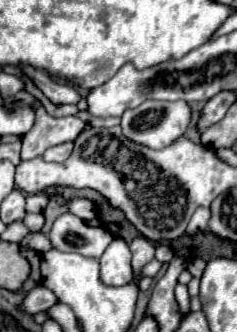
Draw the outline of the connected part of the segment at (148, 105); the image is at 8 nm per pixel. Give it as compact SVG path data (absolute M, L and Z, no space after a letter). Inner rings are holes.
M144 101L122 115L122 133L150 149L164 149L184 135L190 123L186 101Z

